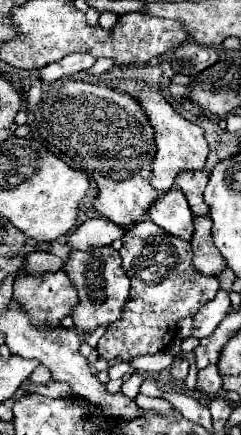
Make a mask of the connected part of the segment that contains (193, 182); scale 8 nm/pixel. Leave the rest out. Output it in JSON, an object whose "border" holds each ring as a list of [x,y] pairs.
{"border":[[[197,170],[197,172],[181,172],[177,176],[177,186],[183,190],[191,212],[195,216],[207,216],[209,214],[209,204],[205,204],[203,200],[203,190],[207,186],[207,172],[205,170]]]}

